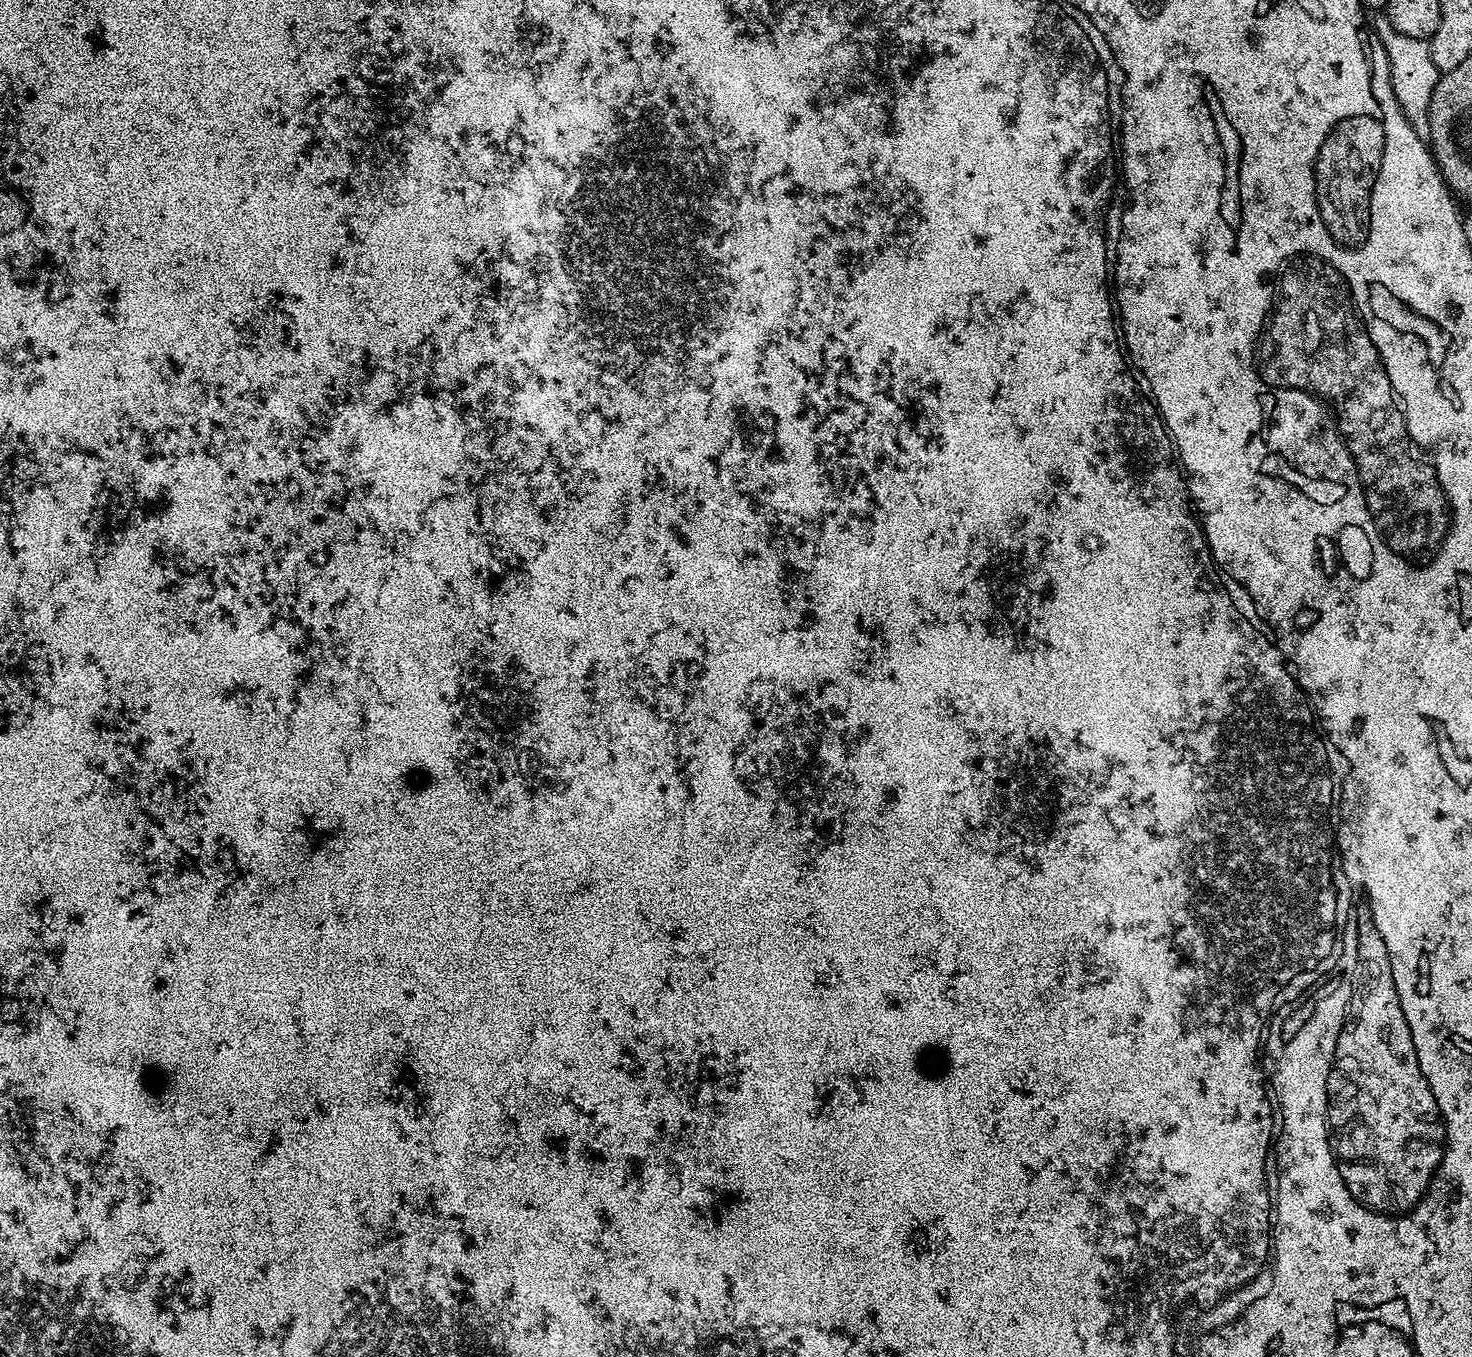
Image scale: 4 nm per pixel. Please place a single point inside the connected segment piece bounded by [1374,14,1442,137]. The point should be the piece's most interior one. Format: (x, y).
(1412, 72)

